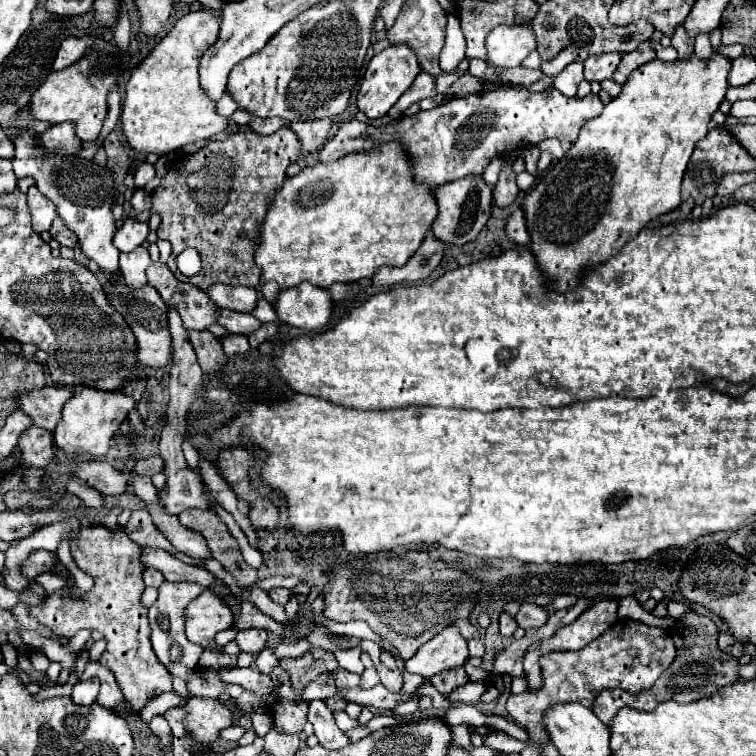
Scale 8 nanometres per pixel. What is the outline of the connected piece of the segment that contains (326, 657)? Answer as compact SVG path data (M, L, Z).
M310 649L308 651L308 655L312 655L312 657L318 657L322 663L318 665L318 663L314 663L312 661L312 665L308 665L312 671L316 671L316 673L328 673L328 675L332 675L332 673L336 673L336 669L338 669L338 661L336 661L336 657L334 657L334 653L332 651L326 651L326 649Z

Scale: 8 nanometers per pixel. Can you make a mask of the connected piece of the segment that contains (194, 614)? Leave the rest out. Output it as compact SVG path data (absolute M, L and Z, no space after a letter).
M204 591L186 607L184 625L188 641L208 649L218 631L232 627L232 611L212 591Z

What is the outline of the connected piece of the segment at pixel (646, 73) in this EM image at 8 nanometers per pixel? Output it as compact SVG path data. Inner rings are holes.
M714 51L708 59L700 59L696 55L692 57L686 57L686 59L674 59L674 61L662 61L662 59L654 59L654 61L648 61L646 65L640 65L630 77L628 81L622 85L622 91L618 97L614 97L606 107L604 111L600 113L600 117L594 117L592 121L588 121L582 129L580 129L580 135L578 135L578 141L570 147L570 151L560 159L556 161L556 165L552 165L546 175L542 177L542 181L526 195L524 203L522 203L522 209L524 209L524 215L526 215L526 225L528 225L528 233L530 233L530 251L536 255L538 259L538 265L540 269L550 277L550 281L554 281L554 289L558 289L558 293L566 293L570 289L574 289L578 285L578 277L580 273L586 269L586 265L598 265L598 263L604 263L608 261L610 257L614 257L630 239L634 239L638 235L640 229L646 227L646 223L658 215L664 215L672 209L676 209L680 205L680 183L682 183L682 175L686 171L686 165L690 161L690 155L696 147L698 141L702 141L708 133L708 127L710 127L710 119L712 119L712 113L718 111L720 103L724 101L724 95L726 95L726 89L728 89L728 71L730 71L730 57L726 55L720 55L718 51Z

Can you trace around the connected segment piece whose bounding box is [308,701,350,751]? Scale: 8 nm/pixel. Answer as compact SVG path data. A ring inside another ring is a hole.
M310 701L308 709L308 721L314 725L314 735L318 737L320 745L324 749L336 751L346 745L350 745L350 739L346 733L342 733L336 723L332 711L326 707L324 701Z

